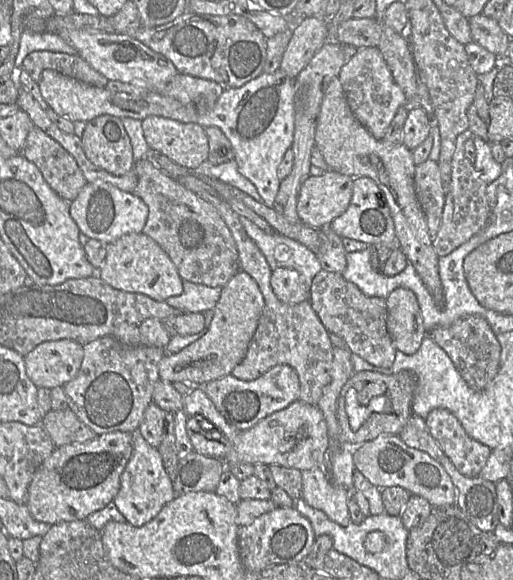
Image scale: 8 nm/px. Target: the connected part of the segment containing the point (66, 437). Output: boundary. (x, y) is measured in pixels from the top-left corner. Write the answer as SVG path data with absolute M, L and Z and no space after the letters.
M69 408L49 410L43 416L41 425L50 436L55 448L73 443L85 443L98 436Z

